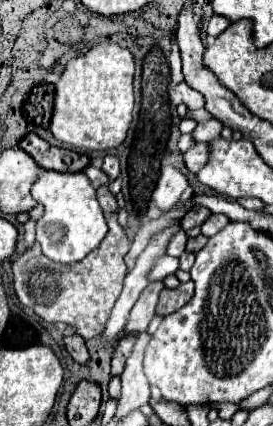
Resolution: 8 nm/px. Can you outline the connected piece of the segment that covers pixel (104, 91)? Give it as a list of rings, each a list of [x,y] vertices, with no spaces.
[[[100,41],[86,55],[72,59],[56,85],[56,107],[50,123],[54,137],[78,151],[108,151],[122,145],[134,109],[134,71],[132,51],[110,41]]]

